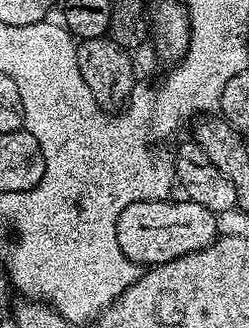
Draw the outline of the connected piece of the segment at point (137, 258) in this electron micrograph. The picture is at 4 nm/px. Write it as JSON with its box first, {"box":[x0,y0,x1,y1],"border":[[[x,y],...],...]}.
{"box":[117,200,220,268],"border":[[[190,200],[175,201],[134,202],[121,212],[117,220],[117,244],[136,266],[150,268],[172,262],[205,248],[220,233],[220,219],[212,210]]]}

